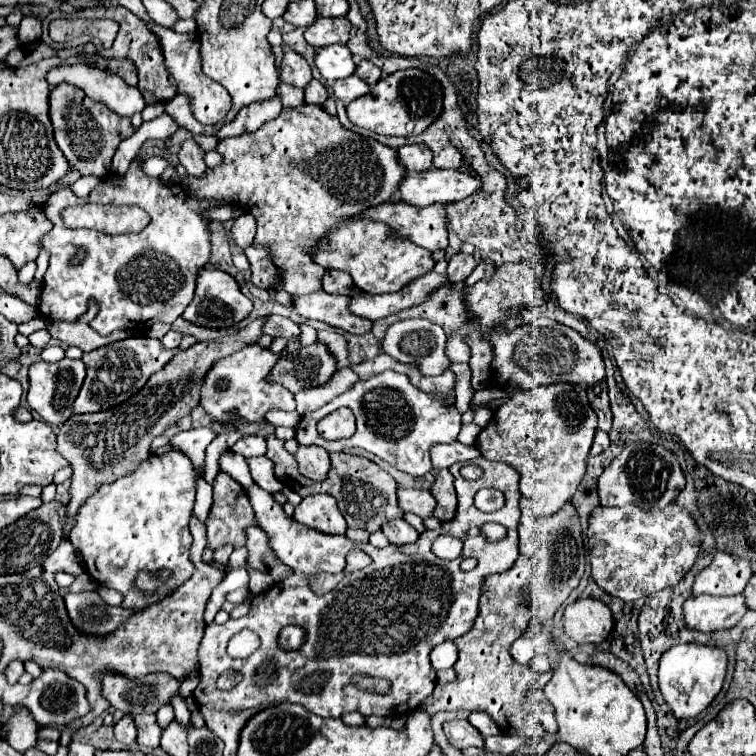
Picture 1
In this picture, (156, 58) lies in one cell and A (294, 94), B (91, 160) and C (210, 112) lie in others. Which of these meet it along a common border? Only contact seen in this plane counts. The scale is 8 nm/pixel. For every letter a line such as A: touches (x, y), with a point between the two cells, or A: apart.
A: apart
B: apart
C: touches (164, 58)

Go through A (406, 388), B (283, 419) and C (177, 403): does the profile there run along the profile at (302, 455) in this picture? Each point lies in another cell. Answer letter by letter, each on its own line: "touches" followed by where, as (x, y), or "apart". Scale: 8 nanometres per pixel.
A: touches (316, 446)
B: apart
C: apart

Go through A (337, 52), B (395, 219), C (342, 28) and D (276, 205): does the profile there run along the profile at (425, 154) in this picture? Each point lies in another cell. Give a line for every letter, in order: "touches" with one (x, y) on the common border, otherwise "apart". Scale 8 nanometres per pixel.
A: apart
B: apart
C: apart
D: touches (400, 162)

